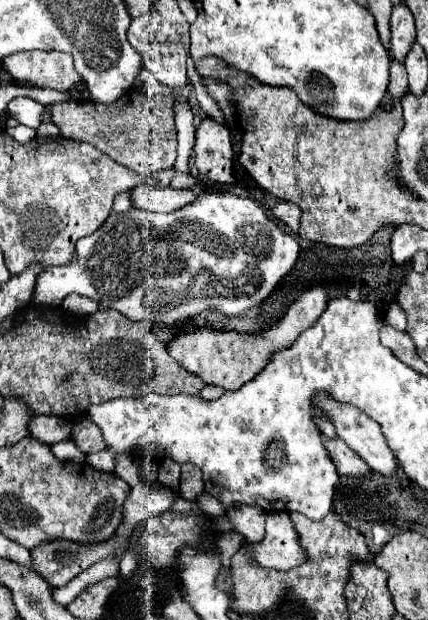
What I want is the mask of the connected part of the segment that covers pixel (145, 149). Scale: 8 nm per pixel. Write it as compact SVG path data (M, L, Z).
M191 84L173 88L167 96L147 96L141 90L129 90L113 104L95 102L57 102L49 104L51 120L61 128L65 138L89 142L105 152L115 162L131 168L137 174L151 174L173 168L177 158L177 128L175 128L175 94L189 96Z

